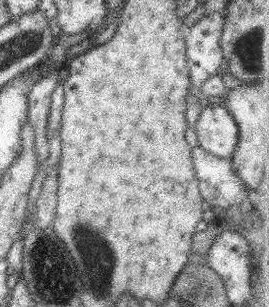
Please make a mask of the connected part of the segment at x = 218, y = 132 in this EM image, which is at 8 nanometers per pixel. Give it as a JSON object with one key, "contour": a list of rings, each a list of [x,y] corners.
{"contour":[[[220,106],[204,107],[197,117],[195,133],[200,147],[223,159],[232,157],[239,140],[239,127],[234,118]]]}

